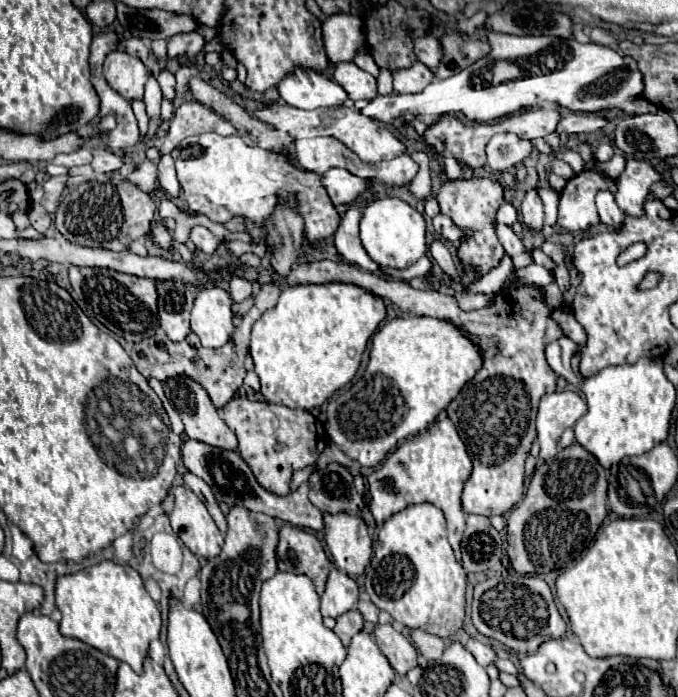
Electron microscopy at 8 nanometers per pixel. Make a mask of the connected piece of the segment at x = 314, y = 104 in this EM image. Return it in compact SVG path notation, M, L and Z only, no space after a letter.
M296 70L278 84L280 96L294 108L314 110L320 106L340 106L346 102L346 90L314 70Z

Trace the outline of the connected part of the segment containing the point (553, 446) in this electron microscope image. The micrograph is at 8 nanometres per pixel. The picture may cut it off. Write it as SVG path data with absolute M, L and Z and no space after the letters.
M554 392L540 400L536 416L536 432L540 444L540 458L550 460L558 452L560 436L566 428L574 426L580 416L584 416L586 402L576 392Z

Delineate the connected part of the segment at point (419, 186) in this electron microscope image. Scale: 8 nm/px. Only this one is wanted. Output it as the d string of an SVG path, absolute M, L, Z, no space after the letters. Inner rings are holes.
M414 151L411 158L419 164L419 171L409 184L409 190L418 198L426 199L432 195L432 179L429 169L429 157L423 151Z

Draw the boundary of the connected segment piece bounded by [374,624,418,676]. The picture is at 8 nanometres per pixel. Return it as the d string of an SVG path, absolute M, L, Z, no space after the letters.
M390 624L376 626L374 638L376 638L378 648L388 658L390 666L394 668L394 672L398 676L406 676L408 670L418 666L418 660L416 660L418 652L416 652L416 648L394 626L390 626Z

